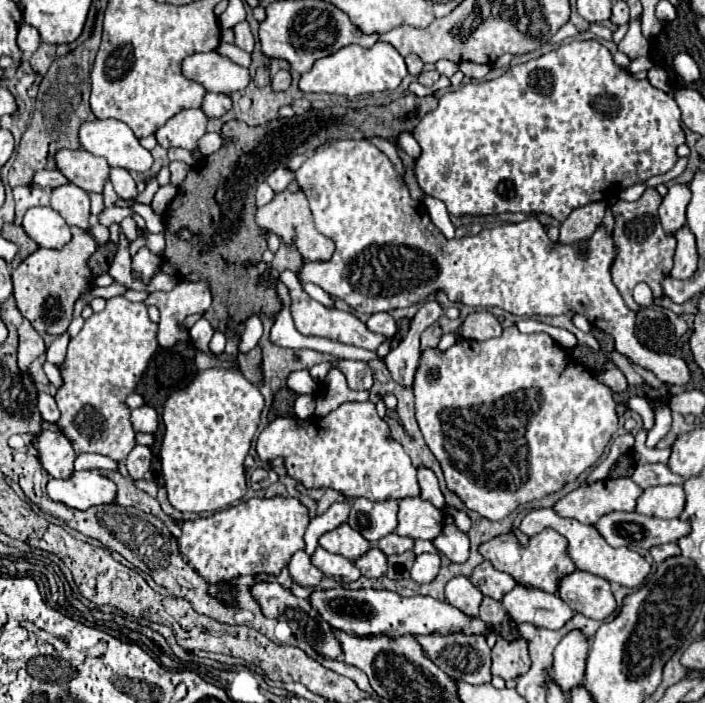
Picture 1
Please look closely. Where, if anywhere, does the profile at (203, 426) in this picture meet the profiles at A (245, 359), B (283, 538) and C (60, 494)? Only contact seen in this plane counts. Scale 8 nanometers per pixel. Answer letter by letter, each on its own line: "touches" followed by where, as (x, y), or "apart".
A: touches (246, 376)
B: touches (224, 508)
C: apart

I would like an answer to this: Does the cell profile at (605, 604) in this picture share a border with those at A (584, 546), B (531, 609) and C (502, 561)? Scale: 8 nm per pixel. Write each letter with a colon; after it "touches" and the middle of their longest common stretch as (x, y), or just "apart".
A: touches (596, 574)
B: touches (564, 602)
C: touches (560, 579)

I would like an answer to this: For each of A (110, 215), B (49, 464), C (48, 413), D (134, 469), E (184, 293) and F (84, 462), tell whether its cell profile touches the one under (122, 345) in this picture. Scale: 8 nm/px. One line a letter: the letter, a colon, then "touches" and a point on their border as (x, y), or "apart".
A: apart
B: touches (69, 442)
C: touches (58, 410)
D: touches (129, 452)
E: touches (156, 335)
F: touches (99, 454)

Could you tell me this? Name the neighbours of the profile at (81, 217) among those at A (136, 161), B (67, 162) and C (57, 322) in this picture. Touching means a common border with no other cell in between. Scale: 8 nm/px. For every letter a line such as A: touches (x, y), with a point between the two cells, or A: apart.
A: apart
B: touches (79, 187)
C: touches (80, 229)

